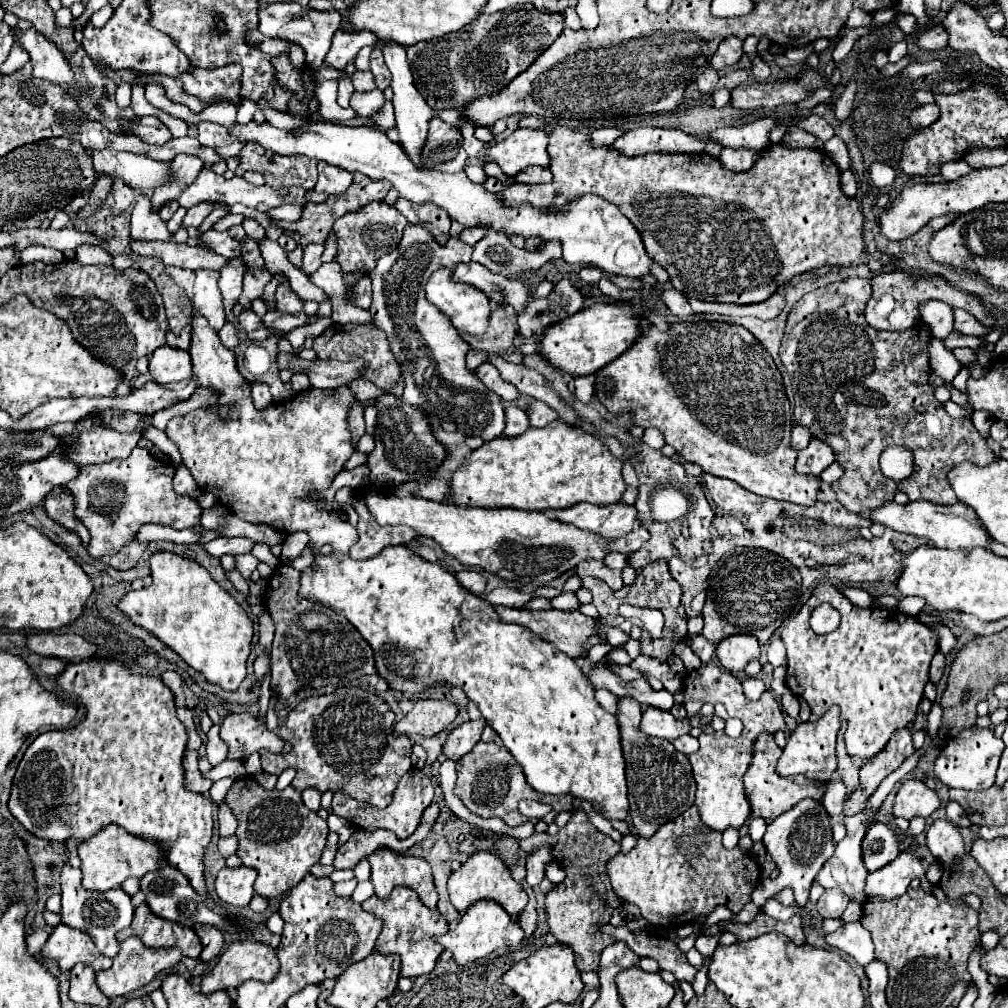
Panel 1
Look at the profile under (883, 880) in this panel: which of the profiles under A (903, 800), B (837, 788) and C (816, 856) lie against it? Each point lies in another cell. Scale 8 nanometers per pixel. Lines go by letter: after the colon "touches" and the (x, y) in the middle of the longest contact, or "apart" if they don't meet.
A: apart
B: apart
C: apart

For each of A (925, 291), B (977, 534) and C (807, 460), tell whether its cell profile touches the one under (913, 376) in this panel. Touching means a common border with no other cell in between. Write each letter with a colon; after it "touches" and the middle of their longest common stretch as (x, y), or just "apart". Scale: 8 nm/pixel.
A: touches (874, 327)
B: touches (934, 502)
C: touches (827, 445)

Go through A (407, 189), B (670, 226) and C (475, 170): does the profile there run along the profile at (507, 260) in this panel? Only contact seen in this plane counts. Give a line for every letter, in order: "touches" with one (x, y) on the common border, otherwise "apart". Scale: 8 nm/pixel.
A: touches (557, 241)
B: apart
C: apart

